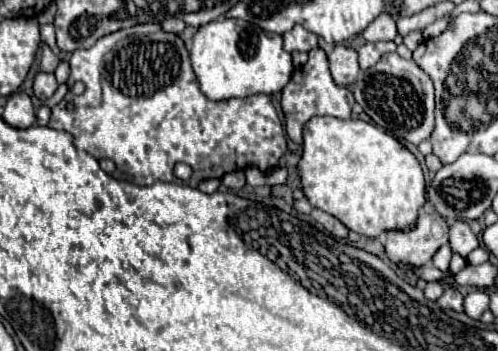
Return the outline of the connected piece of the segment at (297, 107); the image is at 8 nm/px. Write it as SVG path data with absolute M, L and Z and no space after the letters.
M316 48L316 50L308 52L308 56L310 56L308 62L300 70L296 70L292 80L282 90L282 112L284 112L284 120L286 120L286 134L296 144L302 144L304 124L312 116L350 118L352 106L354 106L352 92L348 88L342 88L342 86L334 84L334 80L330 76L330 70L328 70L328 60L326 60L324 50Z

